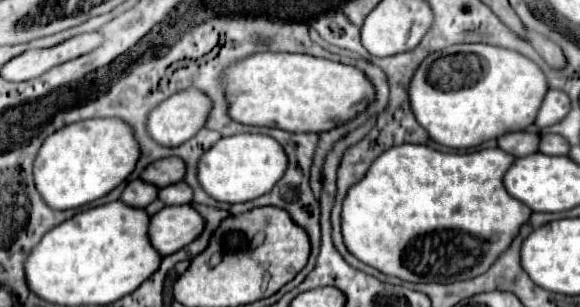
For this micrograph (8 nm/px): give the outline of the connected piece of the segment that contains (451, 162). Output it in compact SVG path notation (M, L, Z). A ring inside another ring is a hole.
M401 144L385 150L343 200L341 234L347 250L405 282L449 284L483 274L531 214L503 188L503 174L513 160L499 148L451 154L423 144Z

